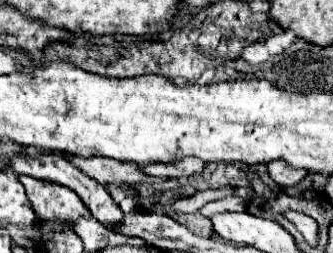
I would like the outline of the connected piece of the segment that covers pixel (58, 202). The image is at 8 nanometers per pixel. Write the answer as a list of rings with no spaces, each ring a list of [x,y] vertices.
[[[19,175],[19,181],[27,191],[33,211],[43,221],[49,219],[69,221],[69,219],[91,215],[89,209],[79,199],[79,195],[69,187],[61,187],[57,183],[45,183],[39,179],[31,179],[27,175]]]

